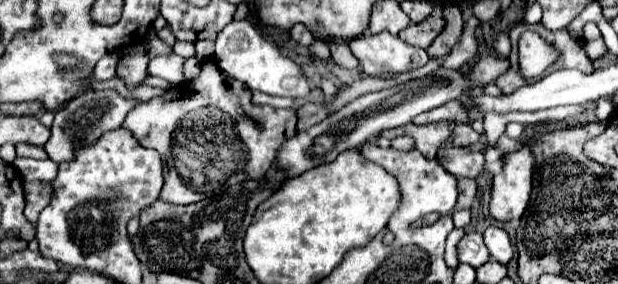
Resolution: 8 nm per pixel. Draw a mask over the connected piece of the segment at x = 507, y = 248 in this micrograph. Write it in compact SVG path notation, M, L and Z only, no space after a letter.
M489 227L483 233L483 237L485 237L485 245L487 245L491 257L495 257L499 263L507 265L513 257L513 245L509 241L509 235L499 227Z

